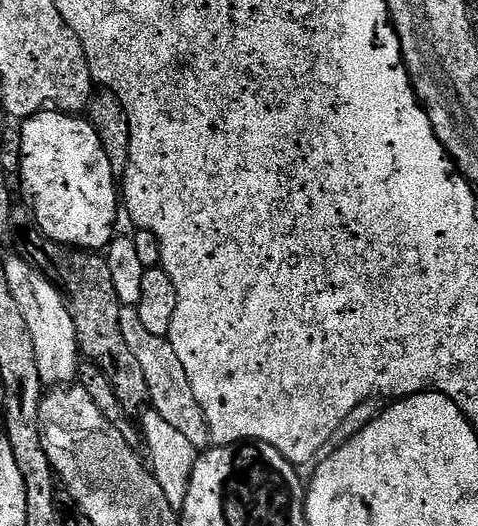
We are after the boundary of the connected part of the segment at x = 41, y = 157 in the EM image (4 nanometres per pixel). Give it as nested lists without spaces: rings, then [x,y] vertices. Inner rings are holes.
[[[44,110],[35,116],[28,116],[21,127],[21,175],[22,191],[31,199],[35,220],[40,232],[59,244],[86,248],[87,251],[106,249],[116,235],[115,224],[121,216],[121,192],[117,187],[117,172],[111,165],[108,149],[101,142],[90,119],[70,112]]]

